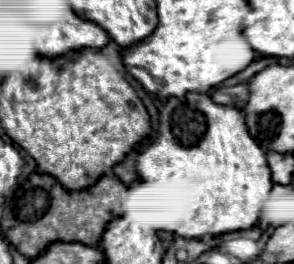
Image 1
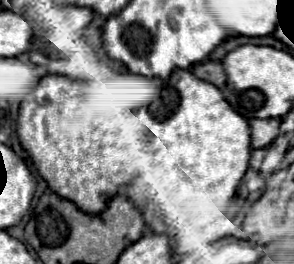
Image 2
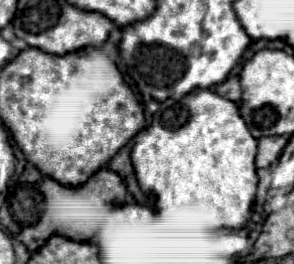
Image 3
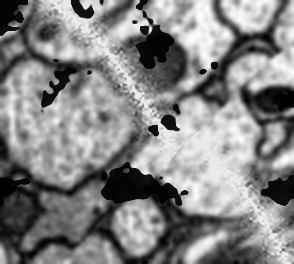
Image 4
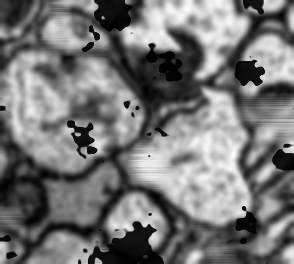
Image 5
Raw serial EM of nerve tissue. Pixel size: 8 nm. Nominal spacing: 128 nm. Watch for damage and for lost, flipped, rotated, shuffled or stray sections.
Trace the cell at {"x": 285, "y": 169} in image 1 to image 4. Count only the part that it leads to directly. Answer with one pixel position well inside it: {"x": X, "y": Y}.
{"x": 276, "y": 132}

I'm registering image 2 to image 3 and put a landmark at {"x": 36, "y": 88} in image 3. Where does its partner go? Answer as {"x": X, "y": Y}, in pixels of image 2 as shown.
{"x": 60, "y": 110}

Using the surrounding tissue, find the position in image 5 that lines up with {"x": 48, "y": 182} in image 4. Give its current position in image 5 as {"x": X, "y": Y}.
{"x": 57, "y": 173}

